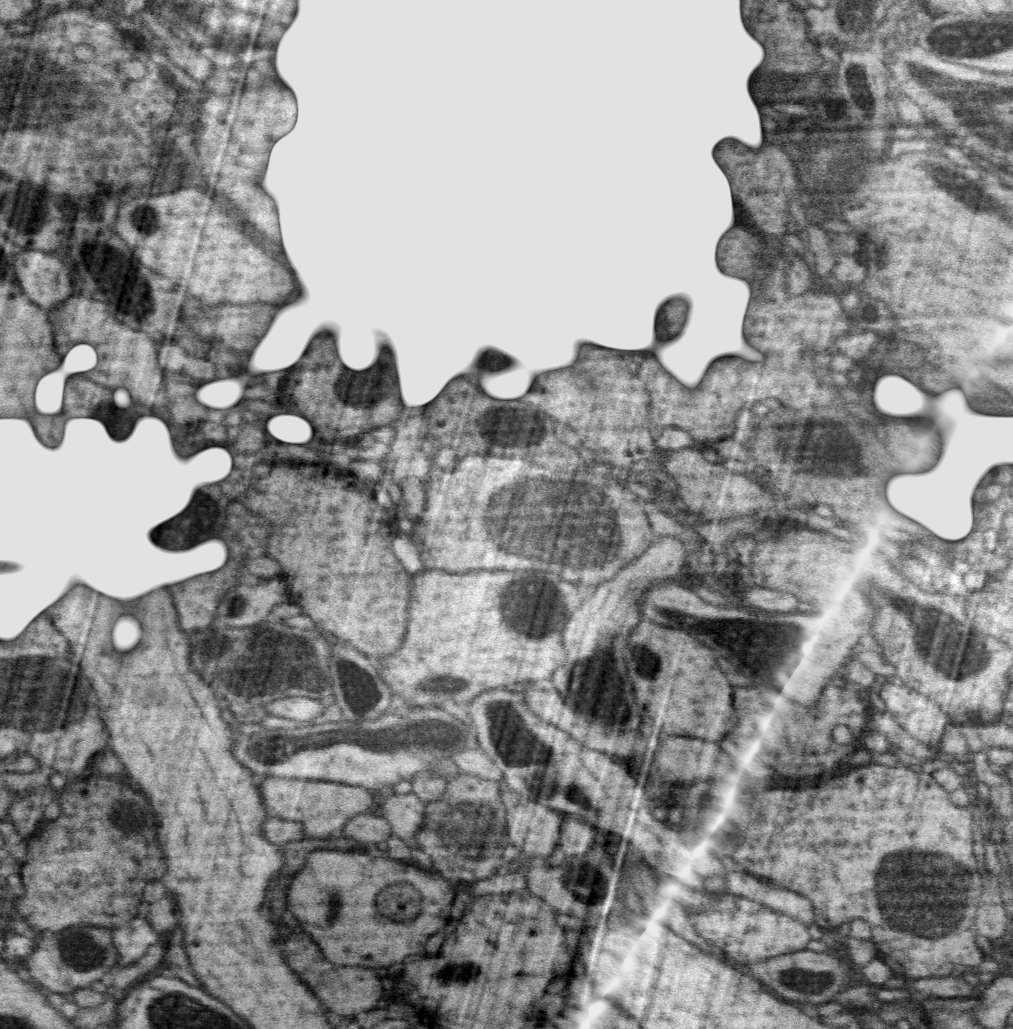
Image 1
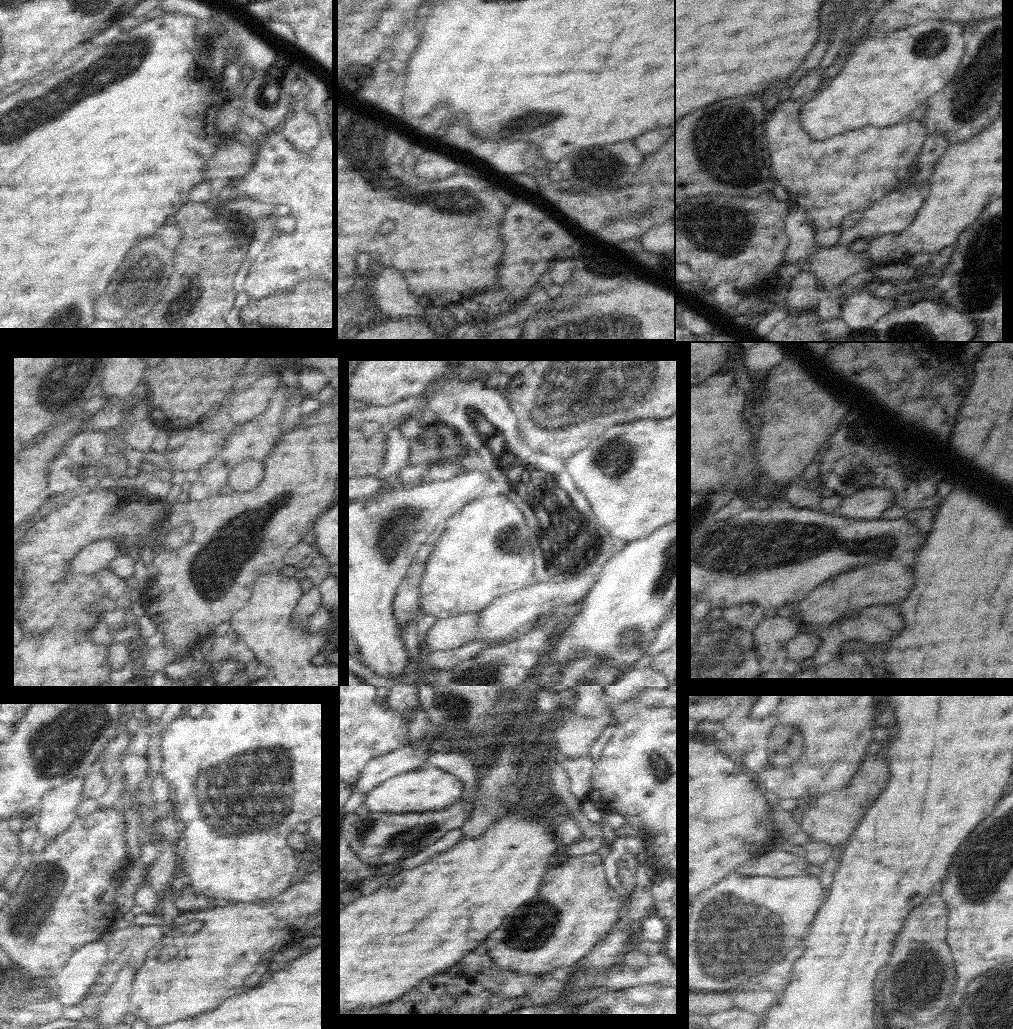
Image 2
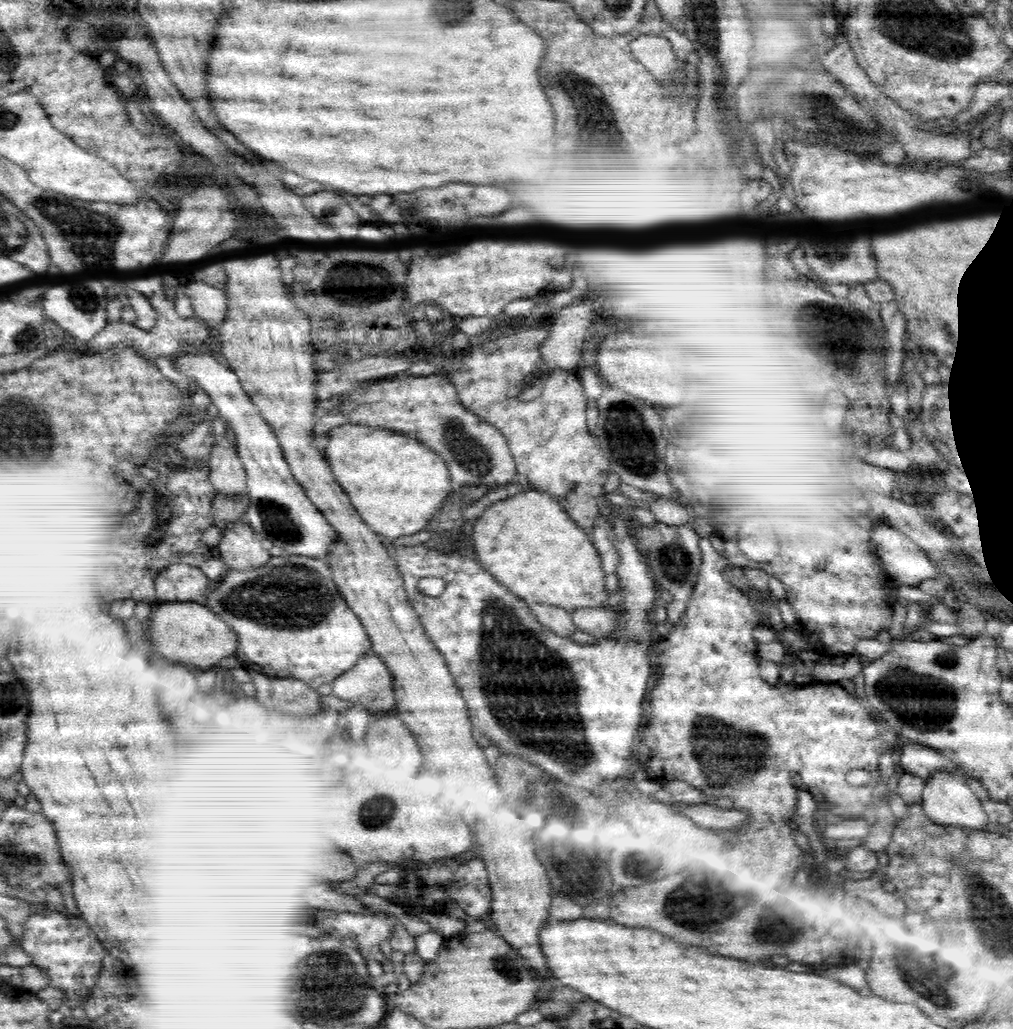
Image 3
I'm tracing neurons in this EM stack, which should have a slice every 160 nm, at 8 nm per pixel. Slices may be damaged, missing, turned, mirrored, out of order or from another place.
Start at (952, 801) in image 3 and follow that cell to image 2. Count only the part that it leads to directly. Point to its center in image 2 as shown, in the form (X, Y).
(57, 810)

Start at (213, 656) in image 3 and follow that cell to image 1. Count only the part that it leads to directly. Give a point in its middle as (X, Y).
(324, 807)

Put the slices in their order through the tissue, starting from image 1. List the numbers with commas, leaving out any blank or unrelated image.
1, 2, 3

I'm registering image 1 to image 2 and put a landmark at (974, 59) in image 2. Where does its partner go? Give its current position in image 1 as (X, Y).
(114, 245)

